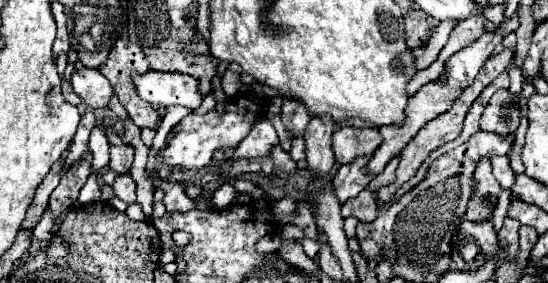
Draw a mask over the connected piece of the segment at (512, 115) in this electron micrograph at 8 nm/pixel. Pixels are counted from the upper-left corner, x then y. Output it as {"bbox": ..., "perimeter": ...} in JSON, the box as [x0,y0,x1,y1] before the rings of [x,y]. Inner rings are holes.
{"bbox":[481,89,519,135],"perimeter":[[[499,89],[481,117],[481,131],[493,131],[497,135],[511,135],[519,127],[519,99],[507,89]]]}

